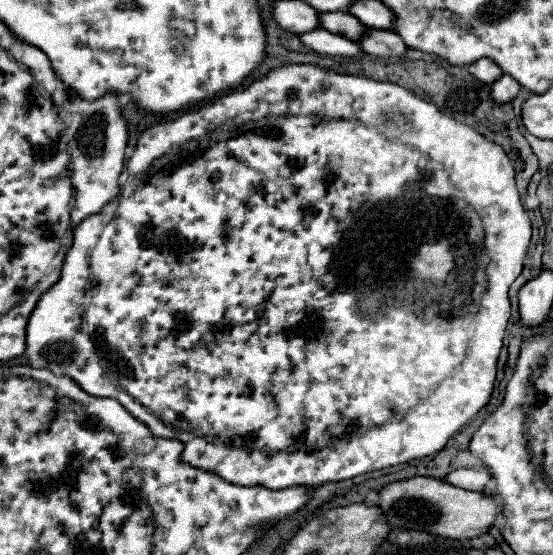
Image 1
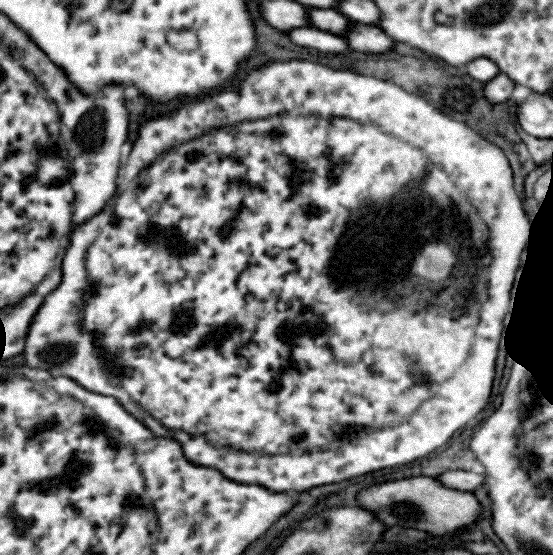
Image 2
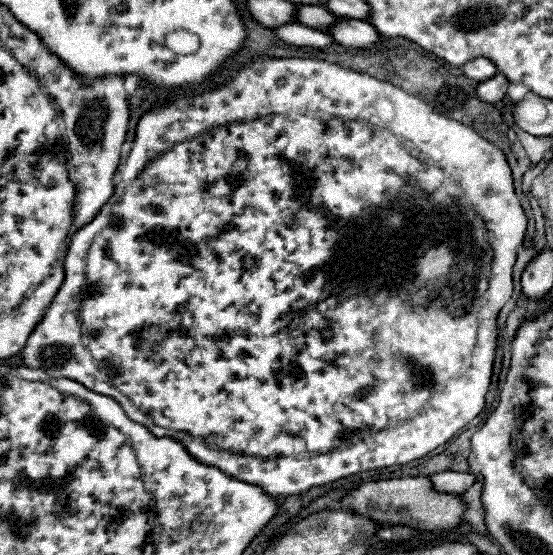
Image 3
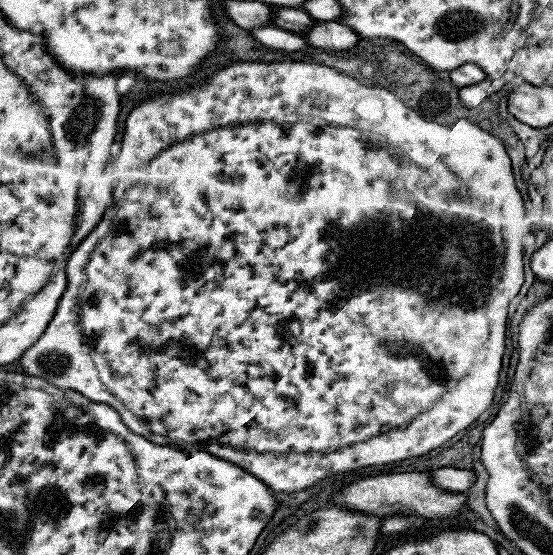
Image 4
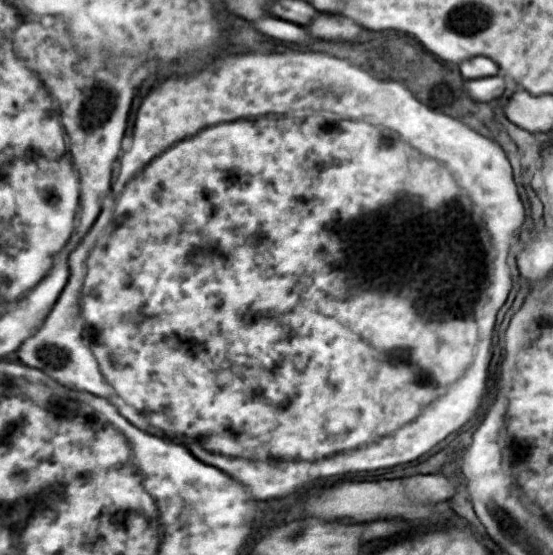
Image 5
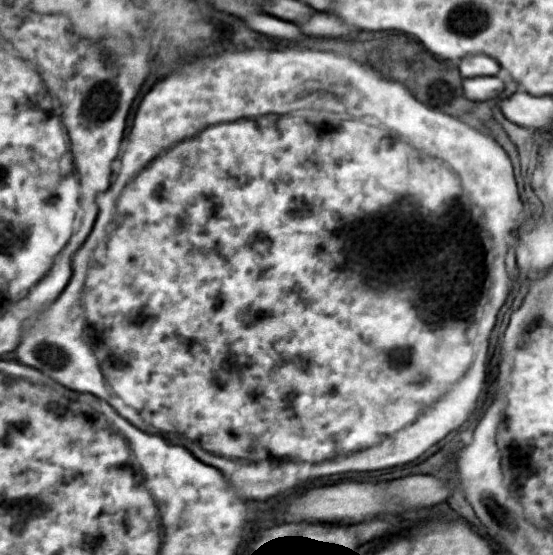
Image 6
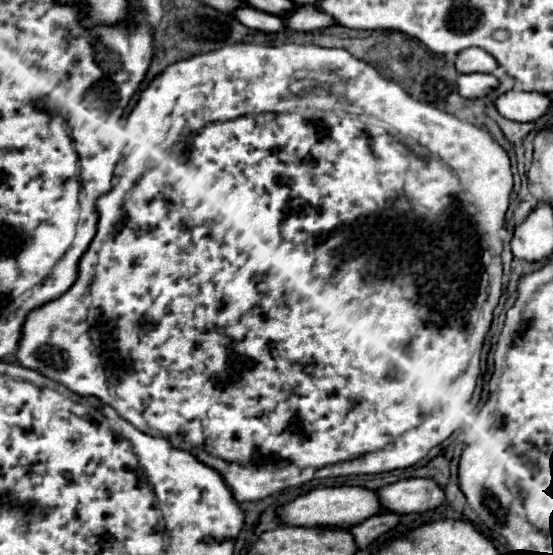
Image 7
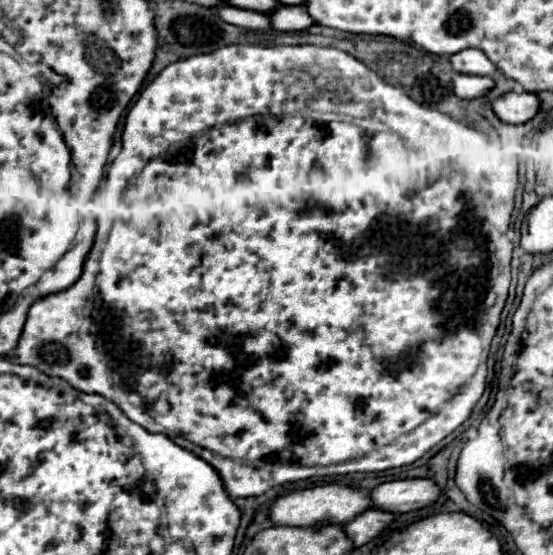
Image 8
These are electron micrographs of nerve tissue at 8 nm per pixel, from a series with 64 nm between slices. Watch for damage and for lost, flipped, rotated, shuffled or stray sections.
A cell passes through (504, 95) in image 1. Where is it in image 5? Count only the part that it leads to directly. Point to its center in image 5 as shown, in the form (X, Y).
(483, 90)

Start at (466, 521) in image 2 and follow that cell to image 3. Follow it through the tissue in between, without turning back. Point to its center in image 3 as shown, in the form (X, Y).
(435, 503)

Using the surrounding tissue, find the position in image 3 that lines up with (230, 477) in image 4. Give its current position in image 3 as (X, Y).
(218, 483)

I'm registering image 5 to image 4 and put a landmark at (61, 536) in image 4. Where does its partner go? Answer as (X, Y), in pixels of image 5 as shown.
(61, 529)

